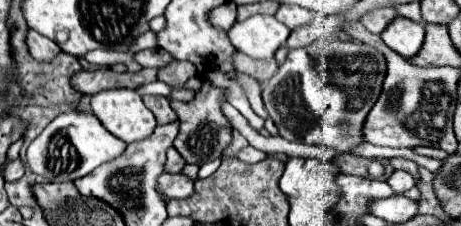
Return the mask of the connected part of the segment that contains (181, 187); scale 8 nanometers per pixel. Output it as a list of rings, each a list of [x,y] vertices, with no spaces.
[[[163,173],[159,177],[159,191],[169,199],[185,199],[193,193],[195,181],[183,173]]]

